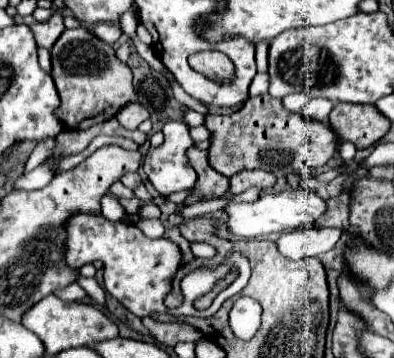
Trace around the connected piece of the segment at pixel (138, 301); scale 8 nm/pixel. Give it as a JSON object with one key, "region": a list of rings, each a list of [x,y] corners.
{"region":[[[70,215],[70,219],[64,223],[64,231],[66,231],[66,263],[72,269],[78,269],[86,263],[92,263],[96,259],[100,259],[106,269],[104,269],[104,287],[106,291],[118,299],[126,309],[130,311],[168,311],[164,305],[164,297],[170,293],[170,281],[172,275],[176,273],[176,269],[180,267],[180,251],[178,245],[172,243],[170,239],[162,241],[154,241],[148,239],[134,223],[114,223],[108,221],[102,215]]]}

